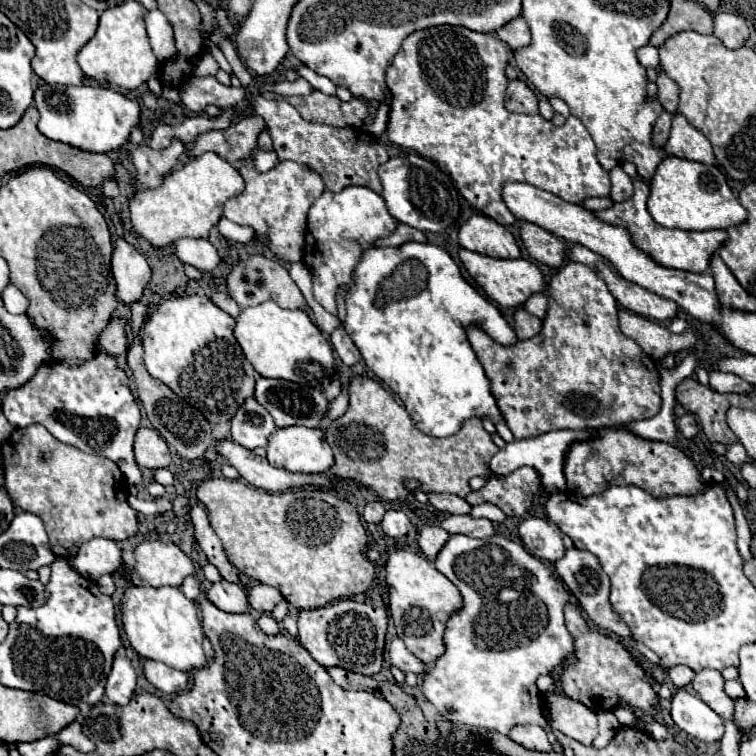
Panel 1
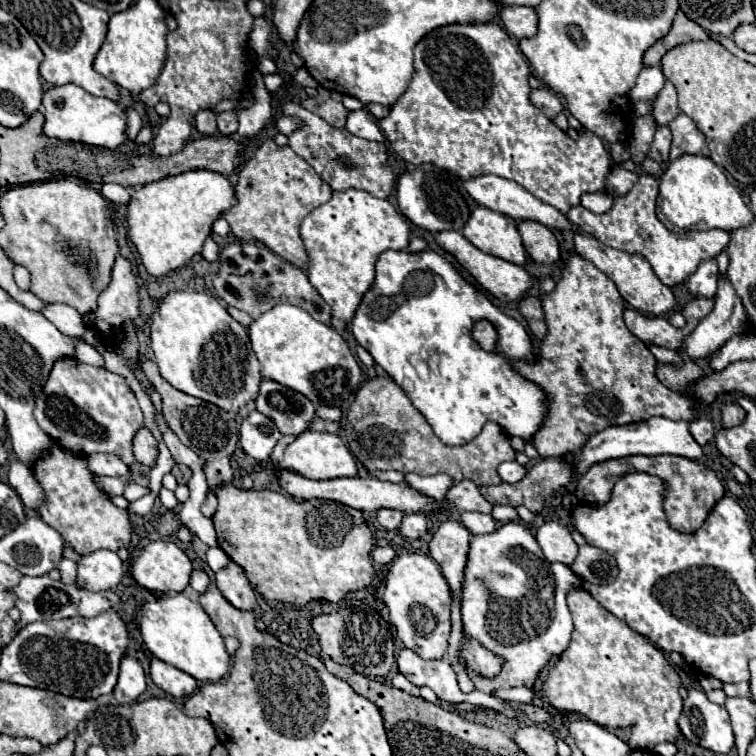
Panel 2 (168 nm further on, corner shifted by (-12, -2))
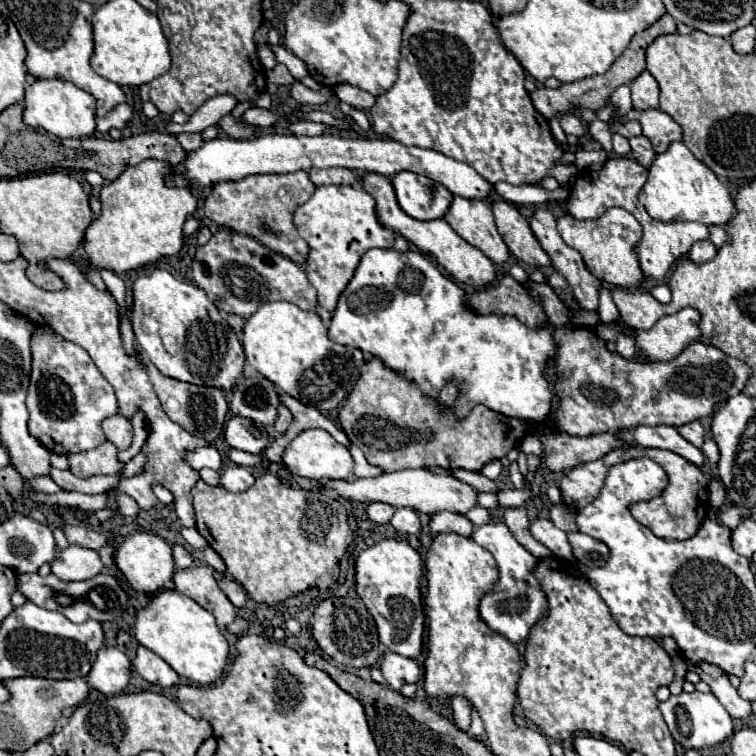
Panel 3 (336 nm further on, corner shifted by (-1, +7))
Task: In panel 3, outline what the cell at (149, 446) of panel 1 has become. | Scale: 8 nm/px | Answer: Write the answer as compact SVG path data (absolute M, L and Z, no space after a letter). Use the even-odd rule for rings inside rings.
M113 415L103 421L103 431L107 439L117 447L117 449L127 449L133 441L133 427L131 421L123 415Z

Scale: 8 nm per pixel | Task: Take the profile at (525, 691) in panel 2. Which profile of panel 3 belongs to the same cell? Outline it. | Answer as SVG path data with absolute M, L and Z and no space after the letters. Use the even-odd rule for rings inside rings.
M473 707L473 713L471 713L471 727L469 727L469 731L473 733L473 737L477 737L479 741L485 741L487 737L485 737L485 729L483 729L483 721L481 721L481 717L479 717L479 711Z

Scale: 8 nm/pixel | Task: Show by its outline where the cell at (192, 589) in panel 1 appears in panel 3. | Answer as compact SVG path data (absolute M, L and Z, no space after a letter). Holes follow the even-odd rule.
M173 545L173 559L175 559L175 567L177 569L191 569L191 567L195 567L191 553L185 547L181 547L181 545Z

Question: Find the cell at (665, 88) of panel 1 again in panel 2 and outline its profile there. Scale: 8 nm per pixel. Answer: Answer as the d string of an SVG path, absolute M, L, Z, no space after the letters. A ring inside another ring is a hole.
M666 82L664 88L660 90L658 98L652 104L652 118L656 126L666 126L672 122L672 118L678 116L678 100L676 100L676 88L672 82Z

